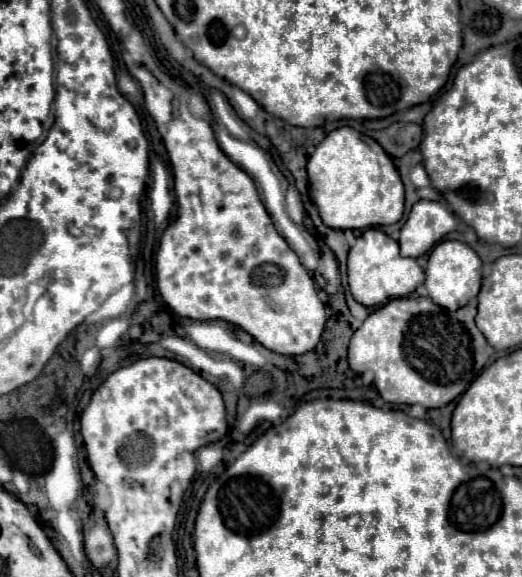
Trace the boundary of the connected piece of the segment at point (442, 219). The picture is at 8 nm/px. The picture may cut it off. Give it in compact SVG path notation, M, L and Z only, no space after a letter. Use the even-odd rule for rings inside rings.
M418 201L400 231L400 255L420 257L456 229L456 217L438 201Z

